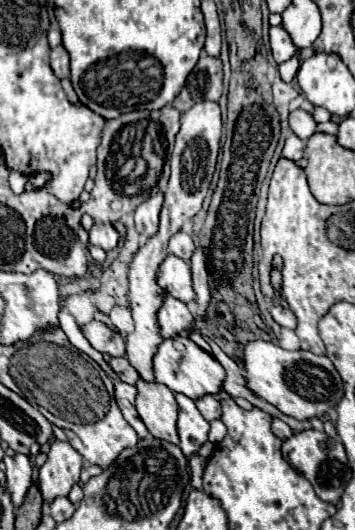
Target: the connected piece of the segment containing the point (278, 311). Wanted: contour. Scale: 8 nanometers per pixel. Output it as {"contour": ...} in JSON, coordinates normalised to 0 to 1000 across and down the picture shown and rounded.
{"contour":[[[777,574],[777,577],[766,577],[761,592],[766,592],[766,600],[772,600],[789,615],[823,619],[823,623],[834,619],[834,596],[823,596],[823,585],[817,585],[817,581],[800,581],[800,577]]]}

